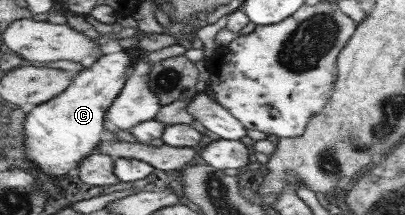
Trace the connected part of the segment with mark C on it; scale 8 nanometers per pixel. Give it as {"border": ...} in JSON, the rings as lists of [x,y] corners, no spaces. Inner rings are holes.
{"border":[[[123,48],[119,52],[102,56],[91,66],[84,66],[83,70],[75,73],[72,83],[63,91],[62,95],[54,97],[47,103],[28,108],[23,123],[27,159],[35,163],[42,173],[50,175],[54,181],[65,179],[72,169],[79,169],[80,162],[94,154],[99,143],[104,140],[108,130],[107,111],[115,104],[115,100],[127,84],[128,69],[133,65],[135,65],[133,50]]]}

